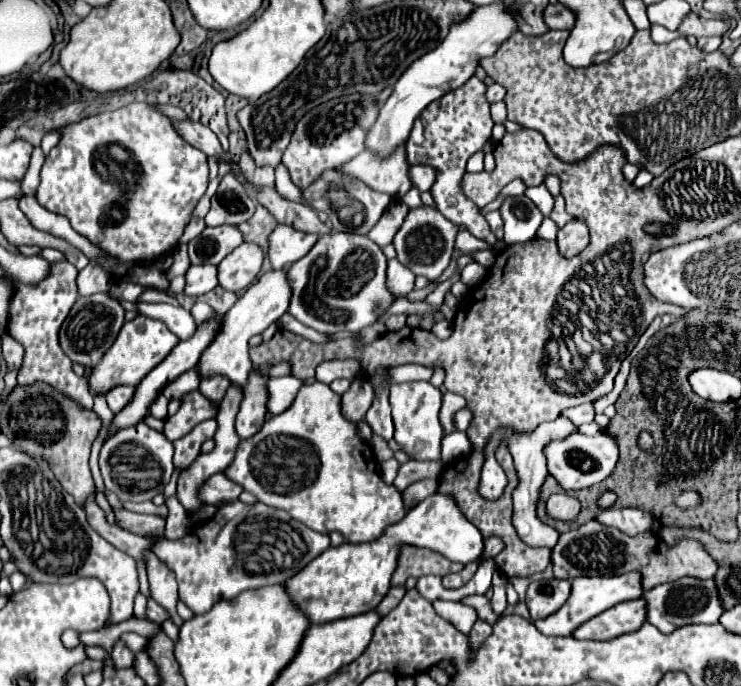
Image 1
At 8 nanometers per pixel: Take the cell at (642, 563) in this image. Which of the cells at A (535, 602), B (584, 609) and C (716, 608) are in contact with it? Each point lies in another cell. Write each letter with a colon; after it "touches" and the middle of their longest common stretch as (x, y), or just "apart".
A: touches (563, 579)
B: touches (615, 574)
C: touches (678, 578)

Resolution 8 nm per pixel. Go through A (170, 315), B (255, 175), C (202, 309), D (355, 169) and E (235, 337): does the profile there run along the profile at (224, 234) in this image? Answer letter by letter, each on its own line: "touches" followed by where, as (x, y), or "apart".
A: apart
B: apart
C: apart
D: apart
E: apart

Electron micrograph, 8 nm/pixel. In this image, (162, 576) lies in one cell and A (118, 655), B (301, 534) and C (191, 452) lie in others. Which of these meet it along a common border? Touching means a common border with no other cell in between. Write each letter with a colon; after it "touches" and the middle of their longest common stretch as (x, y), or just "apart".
A: apart
B: touches (171, 570)
C: apart

